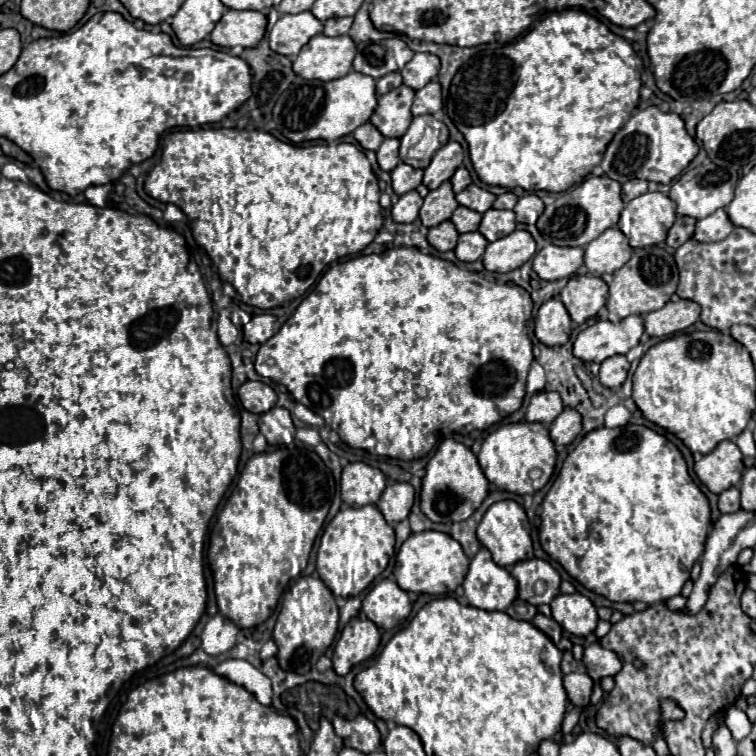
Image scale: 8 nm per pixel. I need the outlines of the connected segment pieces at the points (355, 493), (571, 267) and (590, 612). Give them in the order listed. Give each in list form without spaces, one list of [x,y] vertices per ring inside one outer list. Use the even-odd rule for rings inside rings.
[[[350,462],[342,470],[340,494],[344,504],[360,508],[366,504],[376,504],[384,492],[386,478],[378,468],[368,466],[366,462]]]
[[[546,246],[542,248],[534,260],[532,268],[542,280],[560,280],[576,274],[576,270],[584,264],[584,248],[580,246]]]
[[[558,594],[552,604],[552,618],[574,636],[588,636],[596,630],[598,614],[594,604],[582,594]]]

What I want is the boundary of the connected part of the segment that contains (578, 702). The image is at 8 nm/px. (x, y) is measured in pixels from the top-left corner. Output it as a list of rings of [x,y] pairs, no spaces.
[[[572,672],[564,676],[564,688],[568,692],[568,698],[574,706],[584,706],[592,694],[594,680],[586,672]]]

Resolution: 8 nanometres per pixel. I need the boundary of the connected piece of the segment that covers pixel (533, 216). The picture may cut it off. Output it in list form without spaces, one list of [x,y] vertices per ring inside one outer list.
[[[528,194],[528,196],[520,198],[518,204],[514,206],[516,222],[522,222],[522,224],[536,224],[538,216],[542,214],[542,210],[544,210],[544,202],[542,202],[536,194]]]

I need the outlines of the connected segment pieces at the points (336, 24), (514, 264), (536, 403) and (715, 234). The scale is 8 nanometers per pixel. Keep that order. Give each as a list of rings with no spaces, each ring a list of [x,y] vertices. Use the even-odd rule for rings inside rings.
[[[344,16],[344,18],[330,18],[324,22],[324,34],[326,36],[340,36],[340,34],[348,34],[352,26],[352,18]]]
[[[514,230],[512,234],[488,244],[482,262],[490,272],[510,272],[528,262],[536,252],[534,238],[528,230]]]
[[[536,392],[530,400],[526,420],[528,422],[544,422],[544,426],[550,426],[554,418],[564,410],[562,398],[558,392]]]
[[[720,208],[714,214],[698,220],[694,238],[698,242],[718,242],[720,238],[726,238],[732,230],[734,230],[734,224],[730,222],[726,210]]]

